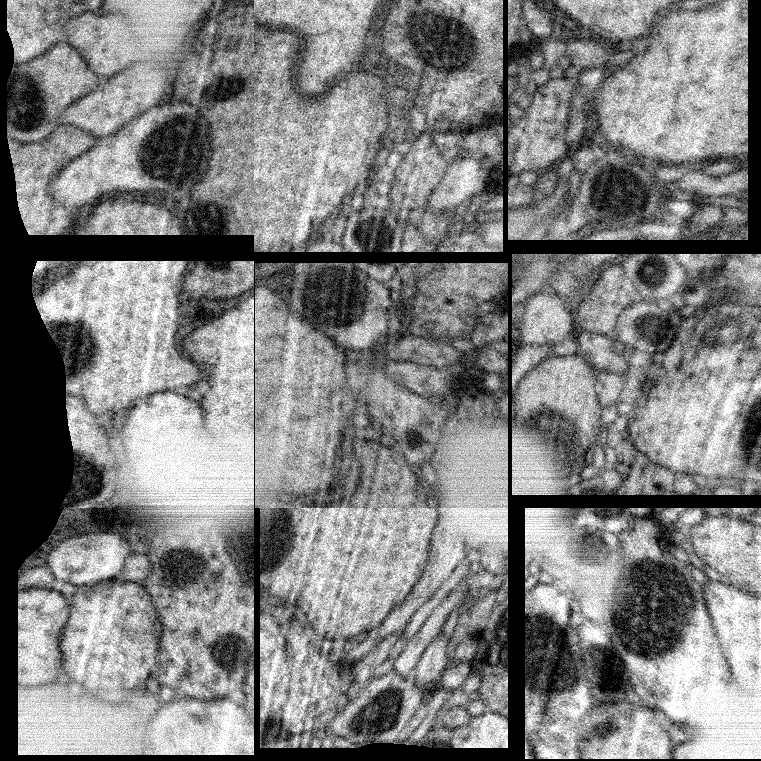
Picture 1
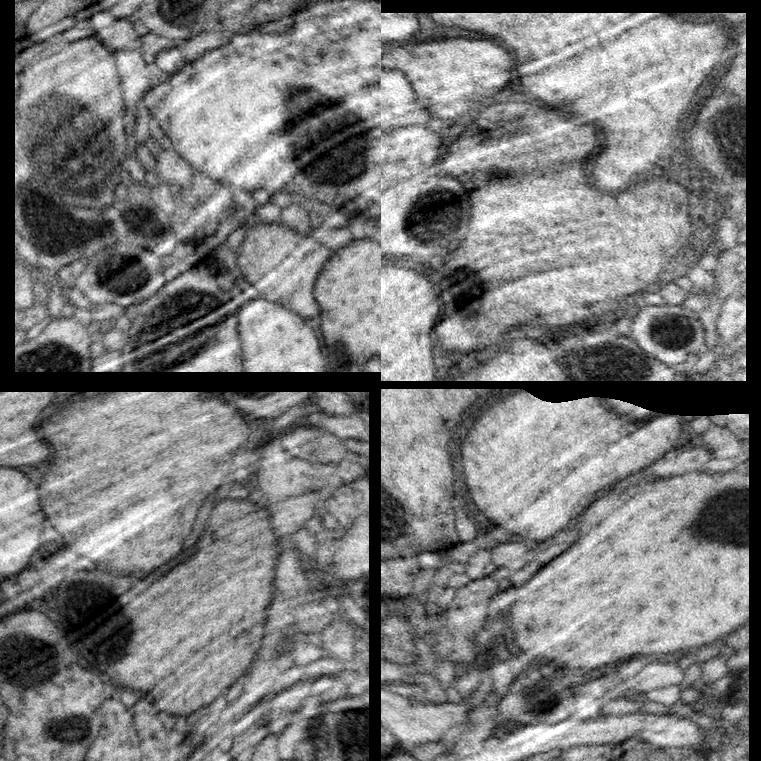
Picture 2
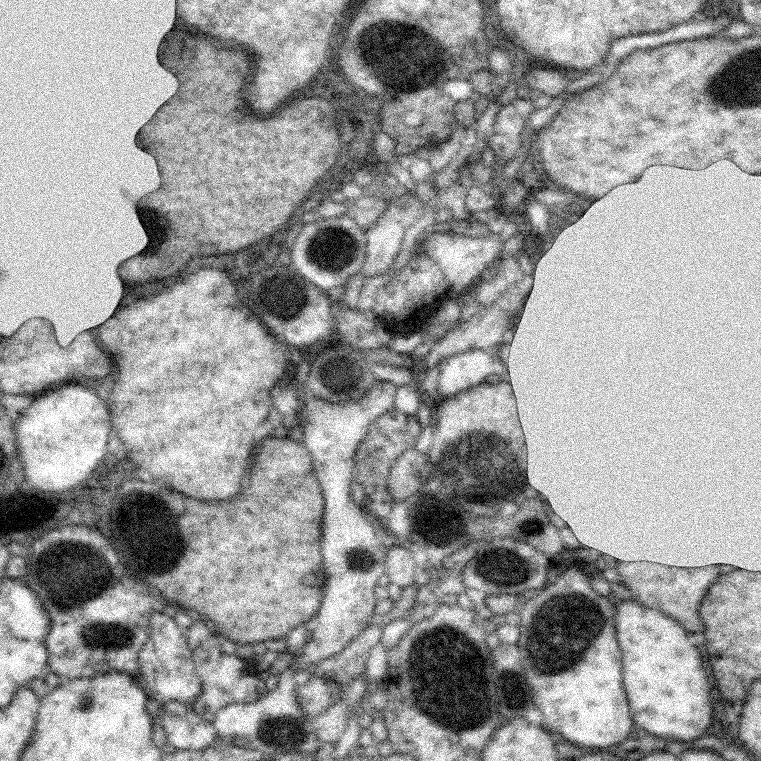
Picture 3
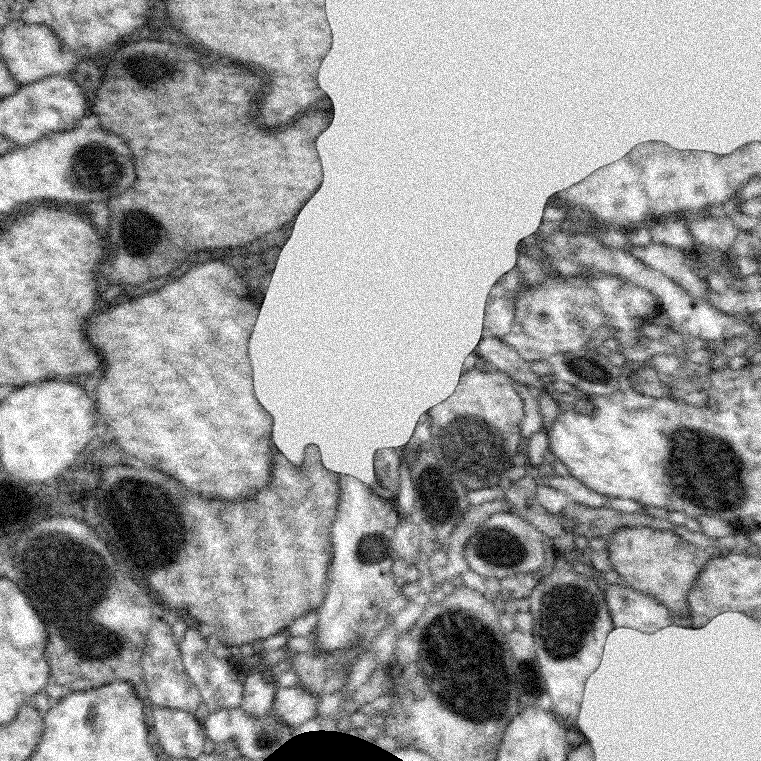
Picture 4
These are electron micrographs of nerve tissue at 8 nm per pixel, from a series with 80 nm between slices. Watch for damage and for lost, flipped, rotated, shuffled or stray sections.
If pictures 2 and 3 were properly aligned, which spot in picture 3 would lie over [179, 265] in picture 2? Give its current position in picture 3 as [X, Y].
[562, 566]

